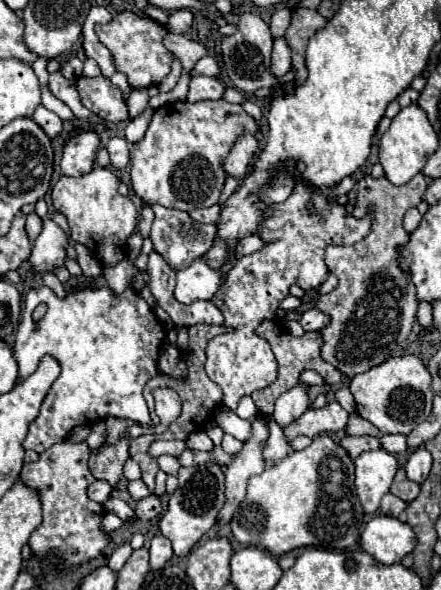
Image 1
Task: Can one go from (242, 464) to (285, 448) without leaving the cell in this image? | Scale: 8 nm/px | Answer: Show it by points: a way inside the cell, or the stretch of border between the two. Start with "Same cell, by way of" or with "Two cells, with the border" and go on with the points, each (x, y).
Two cells, with the border (267, 465), (266, 460), (264, 460), (263, 457), (263, 451), (266, 447), (270, 435), (270, 429), (268, 424), (269, 417)

